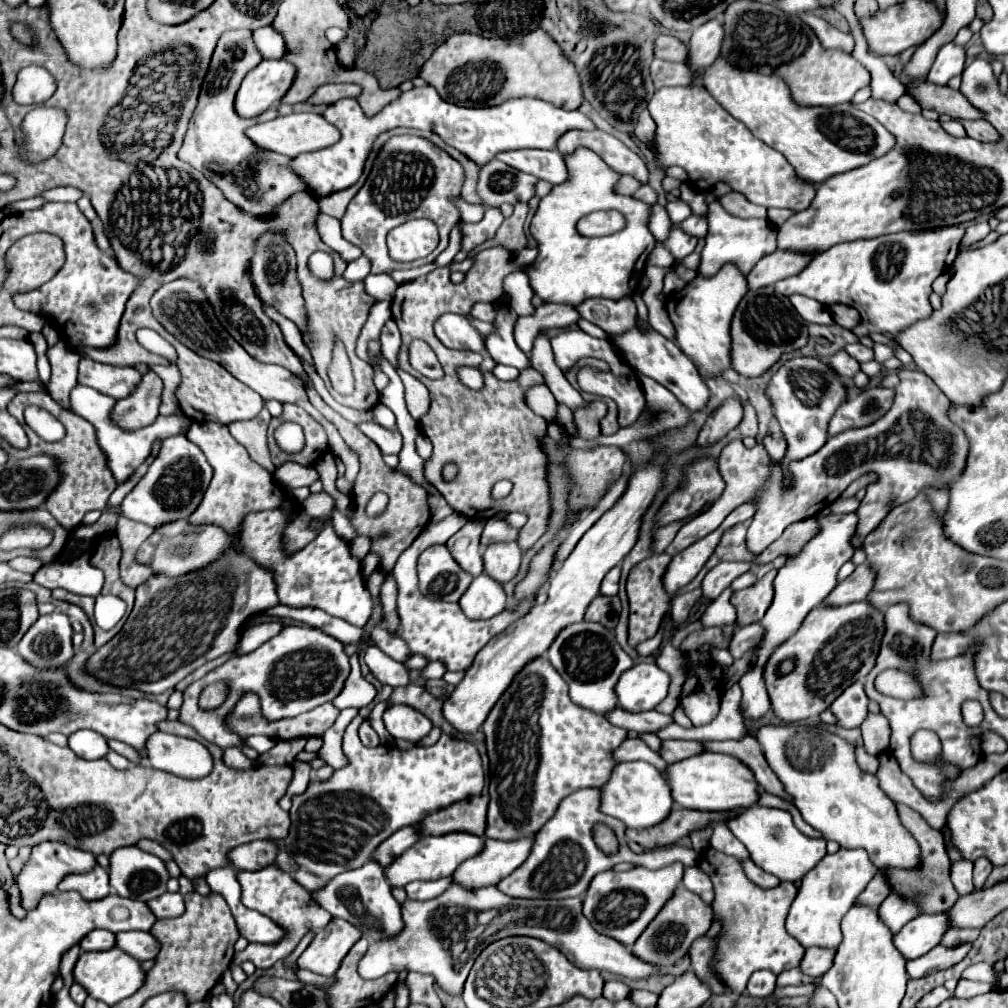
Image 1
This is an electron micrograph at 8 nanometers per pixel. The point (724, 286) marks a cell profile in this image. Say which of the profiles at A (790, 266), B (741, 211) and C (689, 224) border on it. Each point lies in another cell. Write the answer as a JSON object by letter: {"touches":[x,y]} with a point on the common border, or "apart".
{"A":{"touches":[747,282]},"B":"apart","C":"apart"}

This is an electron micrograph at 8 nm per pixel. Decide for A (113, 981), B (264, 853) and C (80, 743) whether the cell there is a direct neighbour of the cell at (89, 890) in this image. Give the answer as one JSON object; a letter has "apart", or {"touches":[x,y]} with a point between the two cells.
{"A":"apart","B":"apart","C":"apart"}

